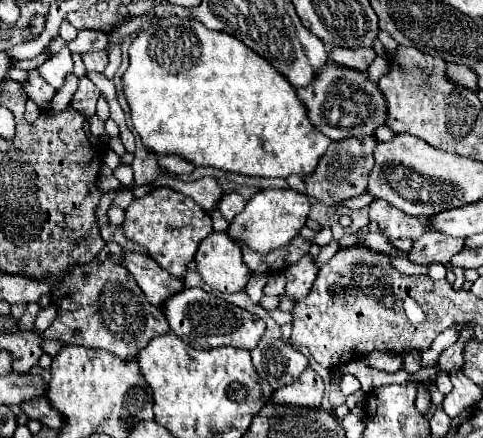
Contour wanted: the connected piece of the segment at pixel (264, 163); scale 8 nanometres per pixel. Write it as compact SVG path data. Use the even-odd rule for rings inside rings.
M169 17L169 19L159 19L155 23L151 23L129 47L129 67L123 73L123 93L125 99L129 103L131 109L131 121L135 131L141 135L143 145L155 153L155 155L179 155L185 161L191 161L193 165L201 165L201 167L215 167L215 169L223 169L223 171L231 171L231 173L241 173L241 175L257 175L257 177L289 177L289 175L307 175L309 171L313 171L313 167L317 165L317 159L321 159L321 155L327 151L331 139L313 131L309 119L305 119L305 109L301 107L301 101L297 99L297 93L293 91L293 87L289 87L289 83L285 83L285 79L281 79L277 75L277 71L273 71L273 67L269 67L269 63L265 63L259 55L253 55L253 51L249 51L249 47L245 47L239 39L233 39L231 35L225 35L223 31L209 31L201 21L197 19L187 19L187 17Z

